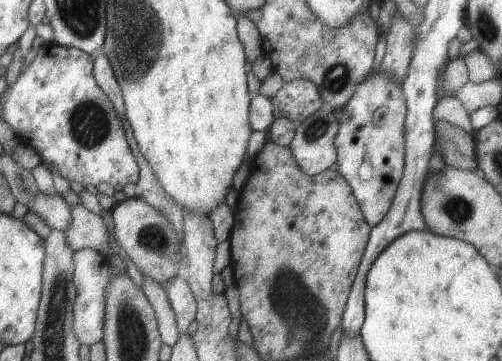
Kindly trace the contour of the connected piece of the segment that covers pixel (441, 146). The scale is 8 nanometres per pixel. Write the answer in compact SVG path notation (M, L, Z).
M445 120L435 122L435 133L438 135L435 151L442 155L447 167L477 169L474 135Z

